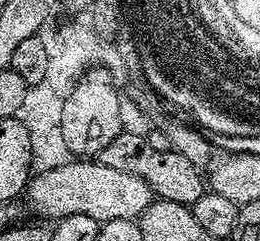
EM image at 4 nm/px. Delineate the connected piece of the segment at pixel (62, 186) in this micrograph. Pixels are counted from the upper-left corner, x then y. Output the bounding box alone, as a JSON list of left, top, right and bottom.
[26,160,154,222]

